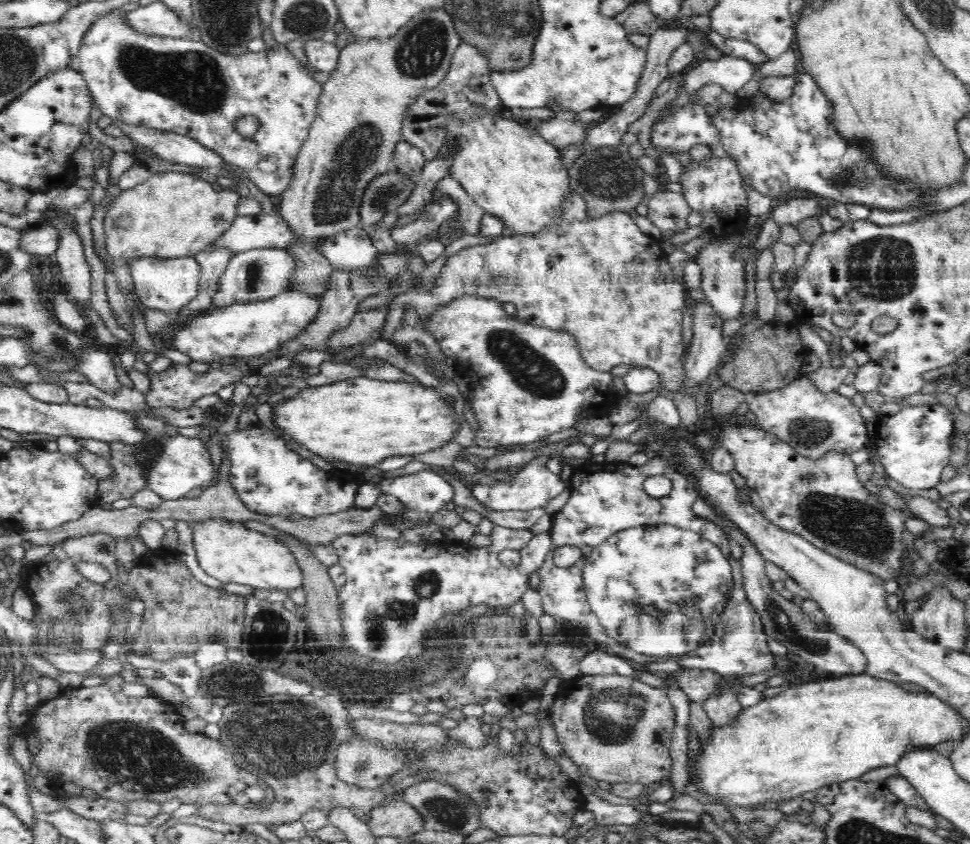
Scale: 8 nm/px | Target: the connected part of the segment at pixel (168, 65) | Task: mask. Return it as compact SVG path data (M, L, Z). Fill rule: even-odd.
M120 9L103 11L102 14L96 14L91 20L90 26L83 31L82 40L78 44L79 70L85 75L85 81L88 82L89 89L93 91L95 102L100 108L102 114L109 116L113 123L118 123L119 126L124 126L124 129L154 129L166 130L177 134L182 134L197 140L204 148L215 152L222 160L230 165L238 168L246 174L248 180L251 180L256 188L259 188L266 195L281 196L289 192L293 186L294 177L296 177L297 158L304 146L306 139L313 129L314 121L318 116L318 105L321 104L322 91L325 89L323 84L314 78L316 68L307 65L304 66L286 46L286 43L277 42L272 48L265 48L259 52L246 51L242 54L224 54L220 50L214 50L207 44L200 41L191 41L186 39L172 38L162 36L160 34L148 34L141 30L136 30L129 23L128 12ZM253 114L260 121L260 130L256 132L254 137L240 137L234 130L234 120L244 115ZM262 162L272 162L276 166L274 172L266 173L260 170Z

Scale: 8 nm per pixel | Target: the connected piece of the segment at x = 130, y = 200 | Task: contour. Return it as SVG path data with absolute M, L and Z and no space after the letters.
M192 172L158 173L141 185L121 191L109 206L103 222L107 252L117 264L121 264L119 261L122 258L134 258L134 256L172 258L195 255L228 230L238 216L238 205L246 196L246 193L238 192L228 184L221 190L216 190L210 182L201 178L200 175L195 176Z

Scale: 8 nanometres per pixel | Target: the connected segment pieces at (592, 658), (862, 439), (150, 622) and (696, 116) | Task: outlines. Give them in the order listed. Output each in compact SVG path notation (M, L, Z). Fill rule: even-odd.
M606 650L594 651L580 663L584 675L620 675L636 680L637 667ZM636 668L636 670L634 670Z
M799 378L783 389L752 395L748 401L750 412L756 416L756 425L787 442L802 456L818 458L828 450L851 454L866 447L867 435L871 432L851 400L837 391L823 394L807 378Z
M176 557L158 559L154 564L140 566L129 570L124 580L128 582L138 594L138 598L145 604L143 613L143 625L137 628L136 634L131 644L131 651L140 656L150 657L150 660L158 662L168 662L174 658L186 658L194 656L201 644L216 642L229 648L239 648L241 646L241 636L245 624L246 596L233 595L221 589L204 585L190 573L186 563L176 560Z
M698 103L685 107L654 124L652 130L653 152L689 151L696 144L719 145L719 134L708 121L708 113Z

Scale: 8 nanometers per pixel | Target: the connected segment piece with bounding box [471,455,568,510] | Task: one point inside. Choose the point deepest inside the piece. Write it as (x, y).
(533, 485)

